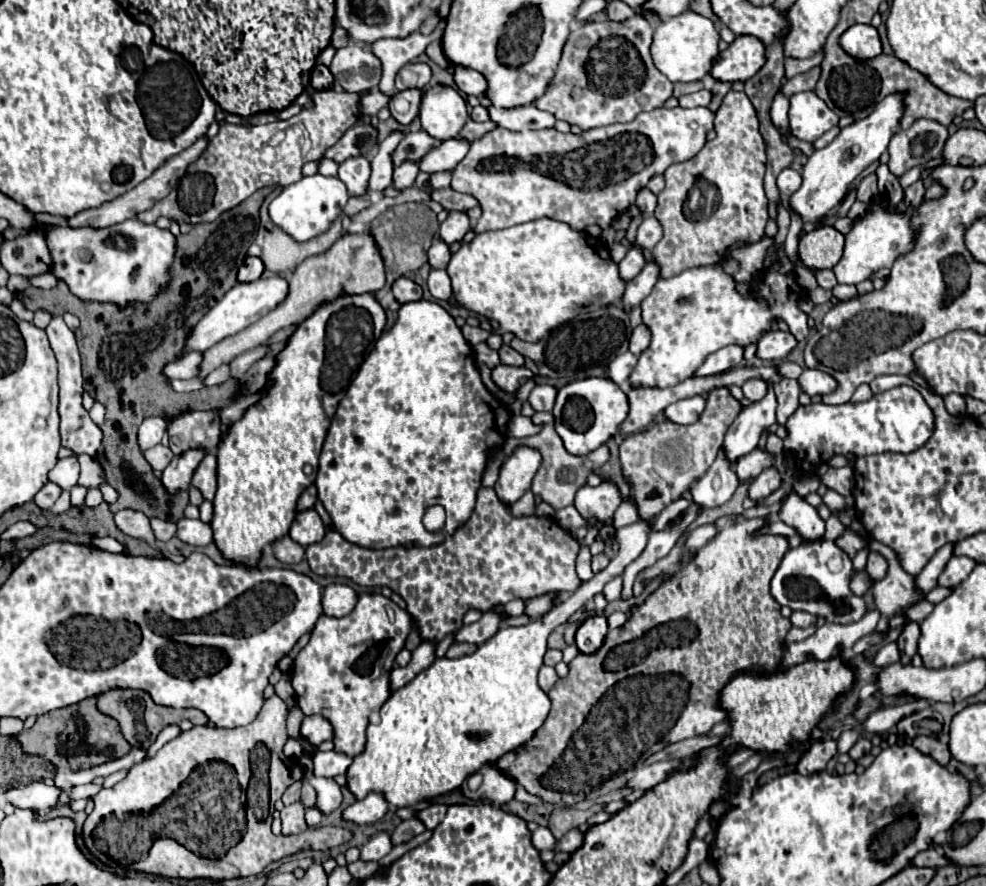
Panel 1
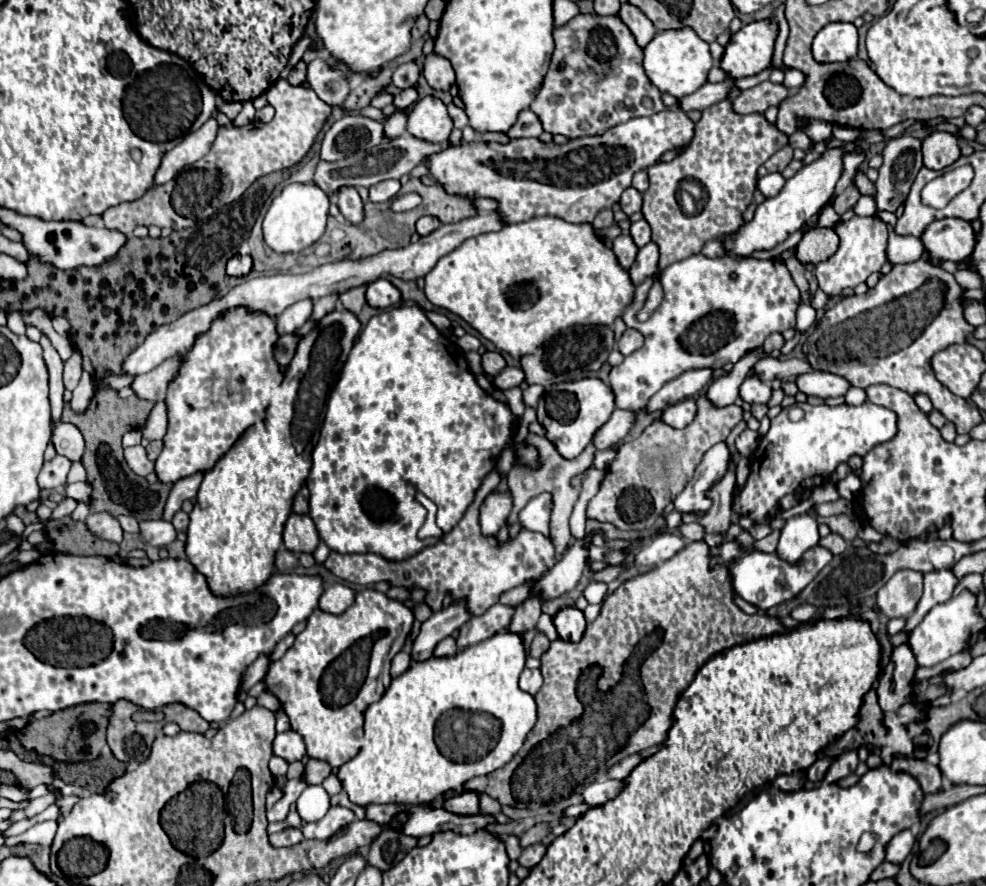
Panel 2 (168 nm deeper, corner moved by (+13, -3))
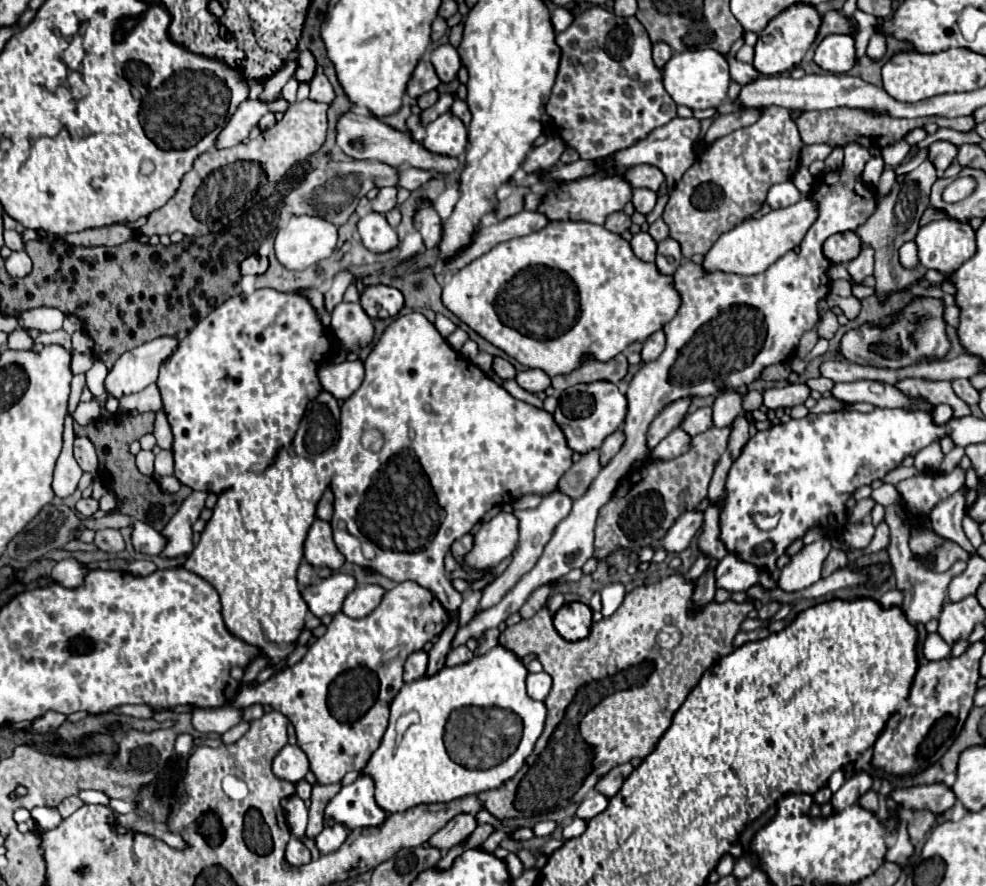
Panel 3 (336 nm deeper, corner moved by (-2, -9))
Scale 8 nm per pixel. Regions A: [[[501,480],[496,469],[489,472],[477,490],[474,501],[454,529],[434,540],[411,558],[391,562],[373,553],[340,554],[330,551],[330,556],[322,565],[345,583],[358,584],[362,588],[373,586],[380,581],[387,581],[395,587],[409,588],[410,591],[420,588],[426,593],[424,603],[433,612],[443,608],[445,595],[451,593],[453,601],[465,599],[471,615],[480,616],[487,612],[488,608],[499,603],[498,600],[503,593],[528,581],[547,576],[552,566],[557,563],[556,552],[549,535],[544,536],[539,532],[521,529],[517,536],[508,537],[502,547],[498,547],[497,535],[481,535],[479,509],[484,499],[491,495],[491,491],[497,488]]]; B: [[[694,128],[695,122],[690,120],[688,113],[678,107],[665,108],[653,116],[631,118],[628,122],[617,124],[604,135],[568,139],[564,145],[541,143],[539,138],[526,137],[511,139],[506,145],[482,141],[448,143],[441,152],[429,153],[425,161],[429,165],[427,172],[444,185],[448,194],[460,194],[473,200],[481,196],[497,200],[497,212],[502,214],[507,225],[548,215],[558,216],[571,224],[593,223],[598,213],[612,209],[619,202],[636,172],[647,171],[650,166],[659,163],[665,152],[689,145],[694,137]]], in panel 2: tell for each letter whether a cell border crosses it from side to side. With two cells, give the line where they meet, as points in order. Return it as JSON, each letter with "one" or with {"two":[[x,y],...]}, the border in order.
{"A":"one","B":"one"}

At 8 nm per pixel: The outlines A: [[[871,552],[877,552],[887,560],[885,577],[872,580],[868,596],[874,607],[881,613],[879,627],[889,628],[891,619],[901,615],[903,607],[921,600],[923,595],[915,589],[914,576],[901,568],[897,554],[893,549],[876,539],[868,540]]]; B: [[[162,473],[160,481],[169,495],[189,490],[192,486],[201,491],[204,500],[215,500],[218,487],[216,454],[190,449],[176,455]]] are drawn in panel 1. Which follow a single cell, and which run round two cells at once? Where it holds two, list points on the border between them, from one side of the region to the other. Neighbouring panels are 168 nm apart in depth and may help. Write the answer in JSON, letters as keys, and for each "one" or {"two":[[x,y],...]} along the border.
{"A":"one","B":{"two":[[206,452],[194,468],[190,481],[191,485]]}}

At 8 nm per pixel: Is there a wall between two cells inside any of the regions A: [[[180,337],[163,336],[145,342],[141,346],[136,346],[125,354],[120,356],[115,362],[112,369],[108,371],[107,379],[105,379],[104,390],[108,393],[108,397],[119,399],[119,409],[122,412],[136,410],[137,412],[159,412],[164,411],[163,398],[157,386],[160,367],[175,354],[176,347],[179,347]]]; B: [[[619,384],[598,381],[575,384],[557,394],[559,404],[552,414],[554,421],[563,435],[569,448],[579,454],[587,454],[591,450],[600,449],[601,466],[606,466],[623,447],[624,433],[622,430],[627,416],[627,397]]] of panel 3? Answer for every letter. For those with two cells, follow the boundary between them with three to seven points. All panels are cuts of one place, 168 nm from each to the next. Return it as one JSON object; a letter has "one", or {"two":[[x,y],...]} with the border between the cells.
{"A":{"two":[[156,383],[150,383],[138,391],[123,395],[119,399]]},"B":{"two":[[621,429],[615,429],[601,443],[600,448]]}}

